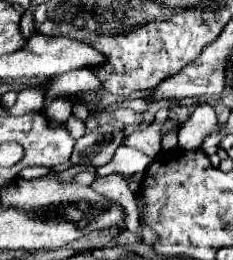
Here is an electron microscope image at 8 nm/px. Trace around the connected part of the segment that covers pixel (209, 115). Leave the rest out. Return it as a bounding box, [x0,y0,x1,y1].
[179,103,217,149]

